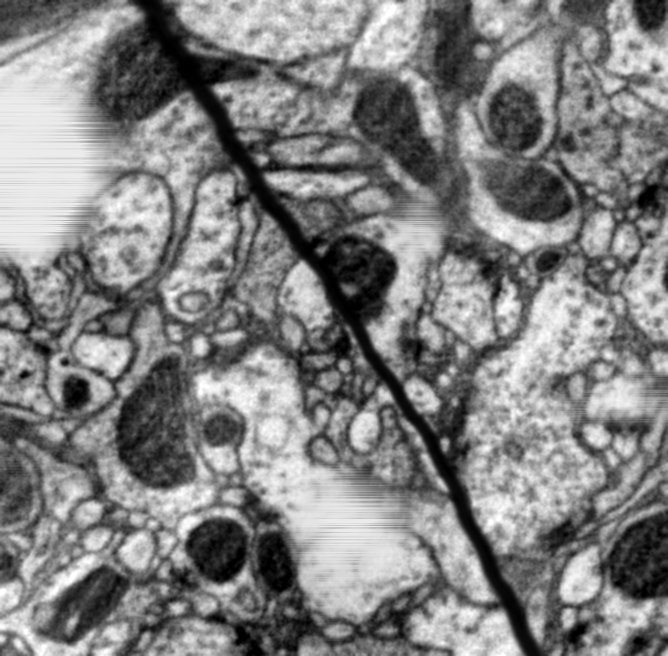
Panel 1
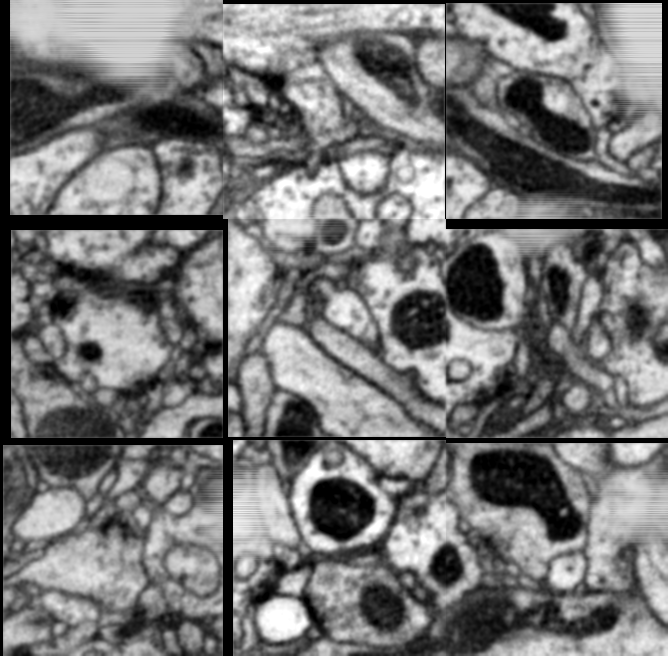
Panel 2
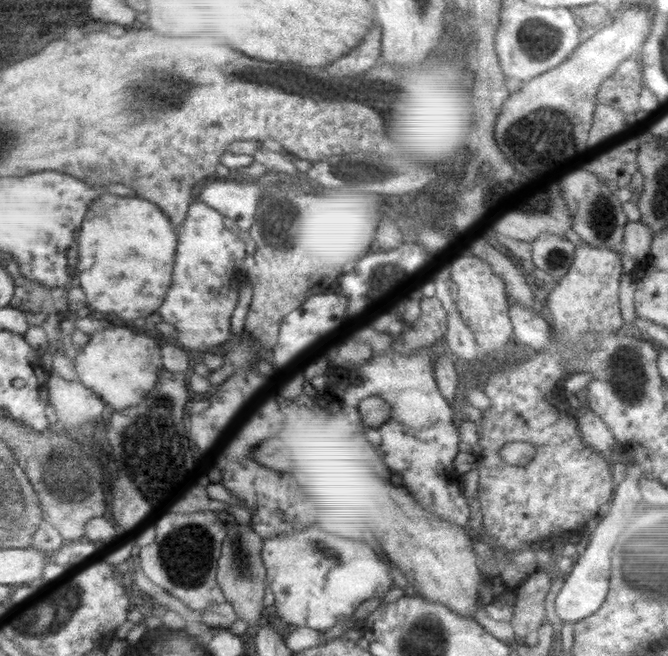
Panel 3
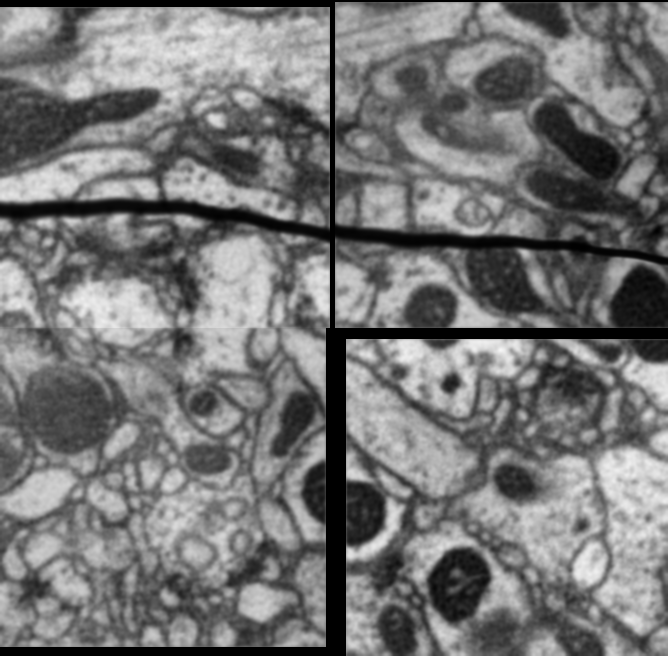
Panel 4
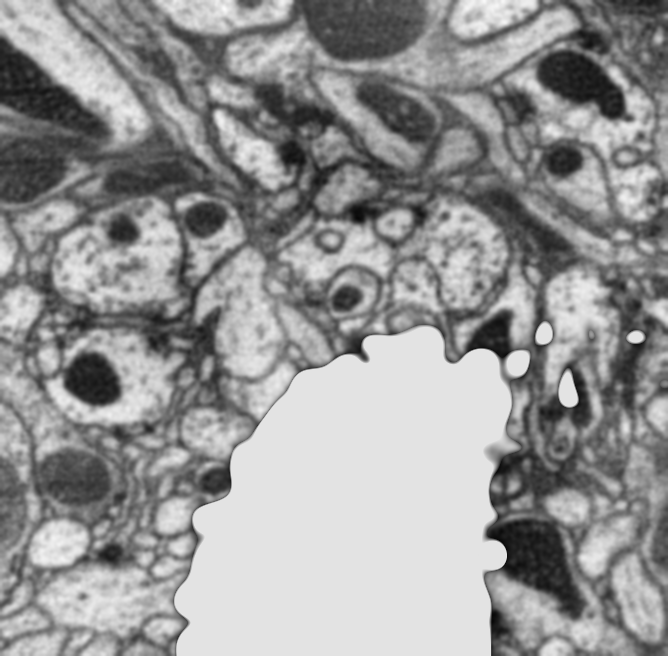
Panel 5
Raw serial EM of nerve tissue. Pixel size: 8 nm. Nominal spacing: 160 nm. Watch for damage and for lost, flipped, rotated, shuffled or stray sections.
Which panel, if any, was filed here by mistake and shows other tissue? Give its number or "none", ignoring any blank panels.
none

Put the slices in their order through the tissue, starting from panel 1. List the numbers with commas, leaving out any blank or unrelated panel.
1, 3, 4, 2, 5

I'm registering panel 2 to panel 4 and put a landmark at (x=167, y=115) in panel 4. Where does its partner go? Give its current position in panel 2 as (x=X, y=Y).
(x=162, y=95)

